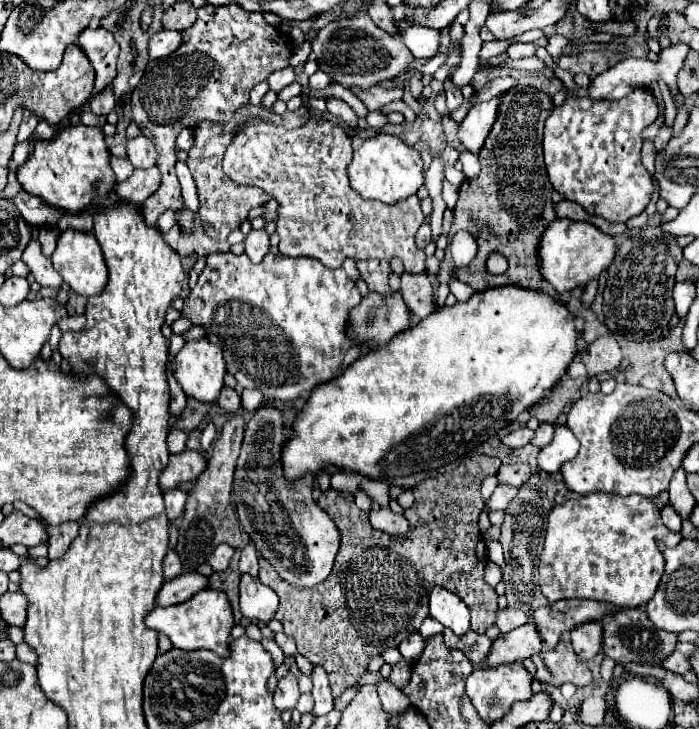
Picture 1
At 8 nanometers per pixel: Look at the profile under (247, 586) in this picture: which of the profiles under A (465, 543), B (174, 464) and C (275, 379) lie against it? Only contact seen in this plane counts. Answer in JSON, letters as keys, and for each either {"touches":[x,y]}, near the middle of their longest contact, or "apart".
{"A":{"touches":[274,592]},"B":"apart","C":"apart"}

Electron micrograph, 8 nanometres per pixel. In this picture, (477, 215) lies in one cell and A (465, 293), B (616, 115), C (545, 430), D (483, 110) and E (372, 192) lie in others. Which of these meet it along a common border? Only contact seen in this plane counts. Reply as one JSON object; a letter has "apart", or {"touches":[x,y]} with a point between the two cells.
{"A":{"touches":[463,282]},"B":{"touches":[542,151]},"C":"apart","D":{"touches":[492,125]},"E":"apart"}

